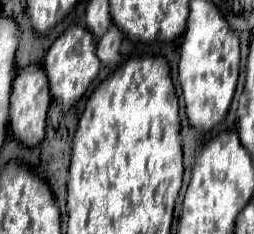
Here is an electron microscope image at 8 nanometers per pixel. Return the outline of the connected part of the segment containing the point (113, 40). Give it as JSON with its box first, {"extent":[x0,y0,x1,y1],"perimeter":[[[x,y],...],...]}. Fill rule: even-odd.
{"extent":[98,26,124,66],"perimeter":[[[112,26],[112,30],[108,30],[108,34],[104,34],[98,40],[98,58],[102,60],[102,64],[106,64],[106,66],[120,64],[122,38],[124,38],[124,34],[120,34],[120,28]]]}

